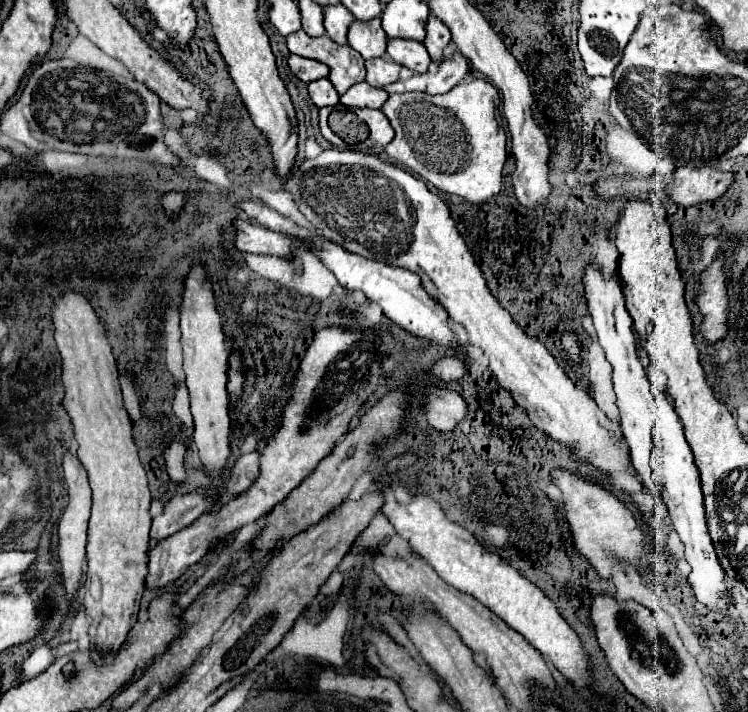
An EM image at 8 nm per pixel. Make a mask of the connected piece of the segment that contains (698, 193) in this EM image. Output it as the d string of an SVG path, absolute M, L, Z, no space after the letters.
M676 168L670 180L664 180L662 188L666 198L678 206L696 206L722 196L732 184L732 172L704 168Z

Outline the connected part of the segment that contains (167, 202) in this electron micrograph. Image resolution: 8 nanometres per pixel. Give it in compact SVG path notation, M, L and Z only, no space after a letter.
M170 192L170 194L166 194L166 196L162 198L162 206L164 206L164 210L166 210L168 216L178 214L178 212L182 210L184 202L186 202L186 196L180 194L180 192Z

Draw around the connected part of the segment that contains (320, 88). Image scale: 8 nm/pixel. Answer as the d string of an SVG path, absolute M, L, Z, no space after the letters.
M320 78L320 80L314 80L308 84L308 94L312 98L312 102L318 106L318 108L324 108L324 106L336 106L340 96L338 92L334 90L334 86L328 82L328 78Z

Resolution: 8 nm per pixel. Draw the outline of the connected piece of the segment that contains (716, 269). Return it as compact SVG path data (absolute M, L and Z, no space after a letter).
M714 260L698 278L702 284L702 294L696 298L704 322L700 332L708 342L718 342L726 336L726 318L728 318L728 296L726 296L726 274L722 268L724 260Z

